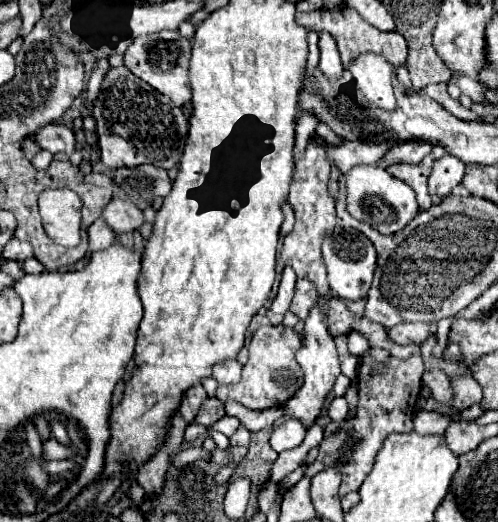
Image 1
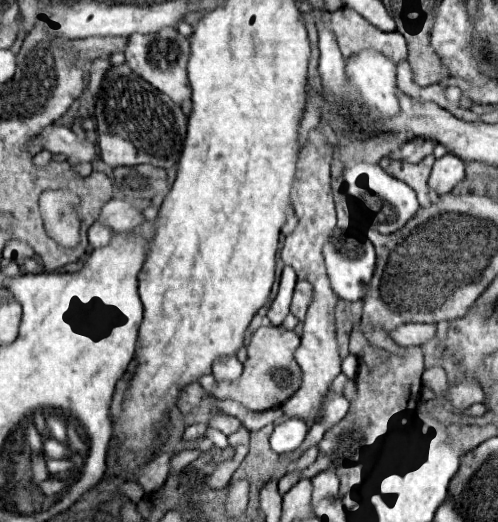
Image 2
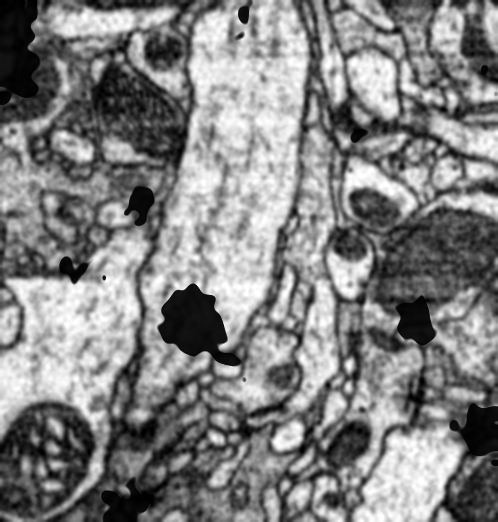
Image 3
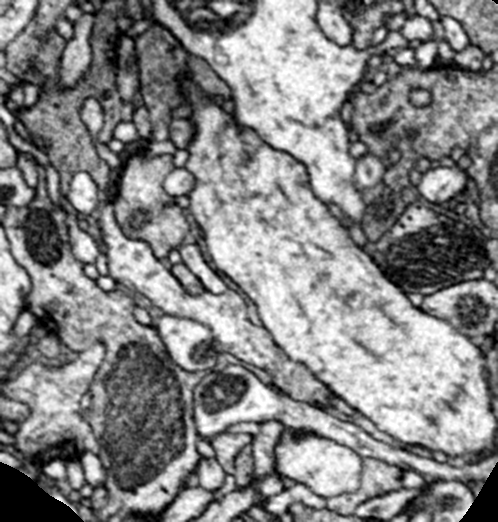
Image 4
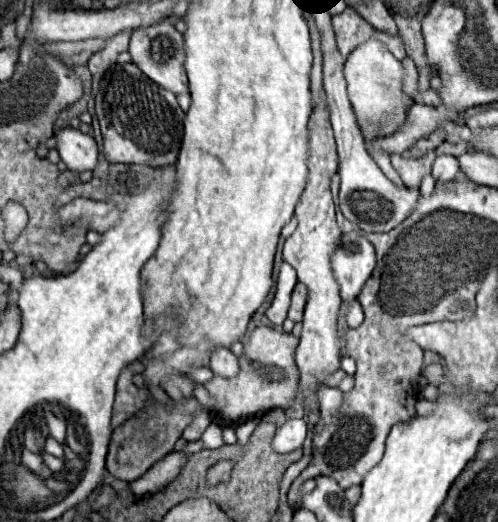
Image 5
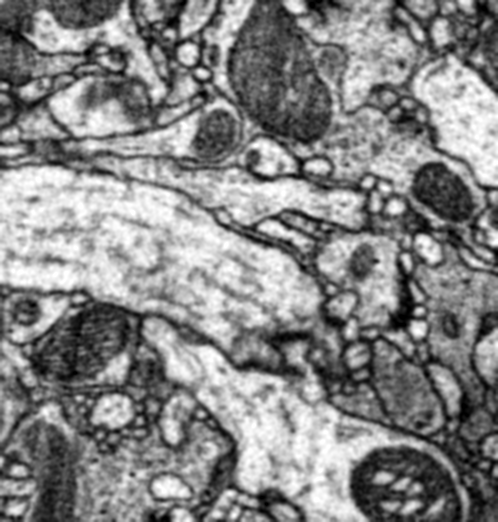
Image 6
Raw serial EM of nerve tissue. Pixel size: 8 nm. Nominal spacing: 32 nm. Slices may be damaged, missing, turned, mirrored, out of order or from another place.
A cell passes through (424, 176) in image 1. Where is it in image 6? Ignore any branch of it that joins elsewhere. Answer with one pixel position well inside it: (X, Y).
(184, 86)

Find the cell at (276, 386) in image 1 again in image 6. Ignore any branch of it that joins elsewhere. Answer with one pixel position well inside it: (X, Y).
(367, 263)

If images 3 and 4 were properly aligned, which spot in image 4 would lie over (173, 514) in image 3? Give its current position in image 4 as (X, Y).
(86, 53)

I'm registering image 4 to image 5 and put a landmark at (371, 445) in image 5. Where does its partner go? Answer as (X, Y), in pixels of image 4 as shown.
(28, 255)

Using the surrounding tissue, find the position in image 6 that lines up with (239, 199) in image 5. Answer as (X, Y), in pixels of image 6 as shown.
(186, 261)

